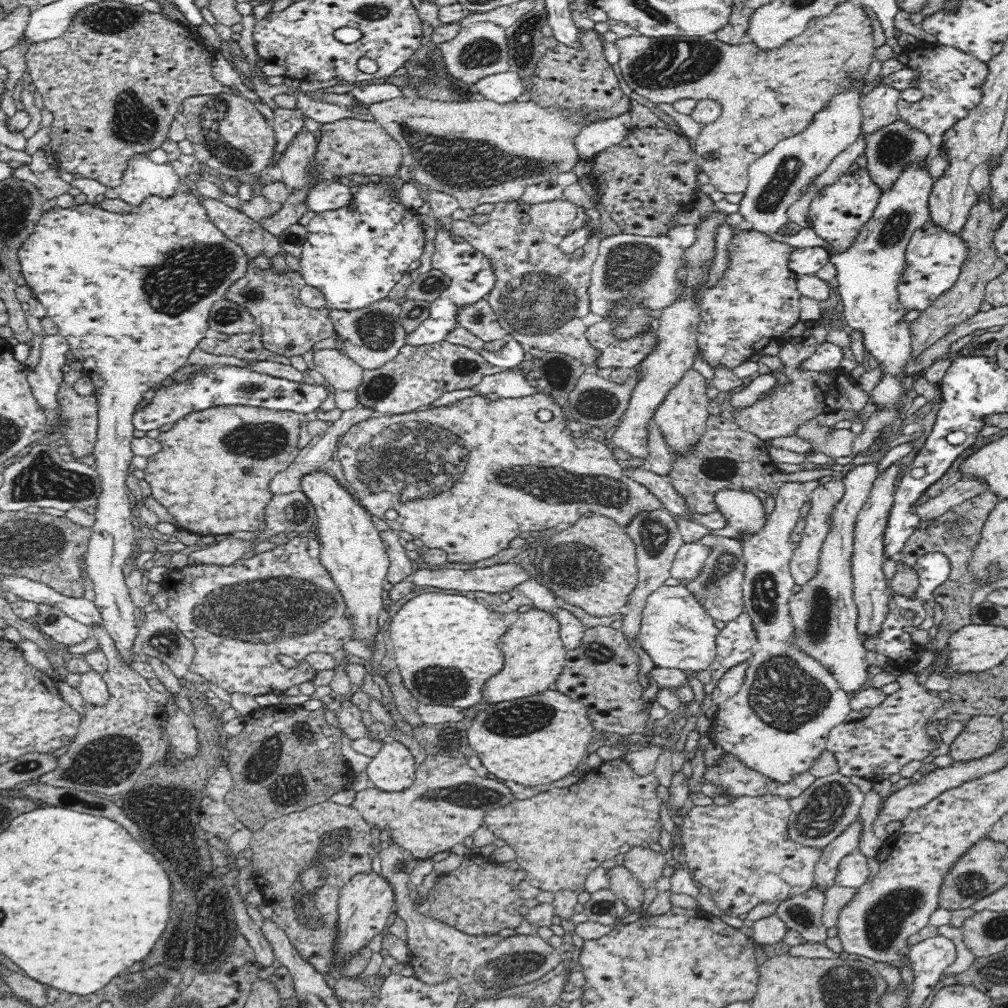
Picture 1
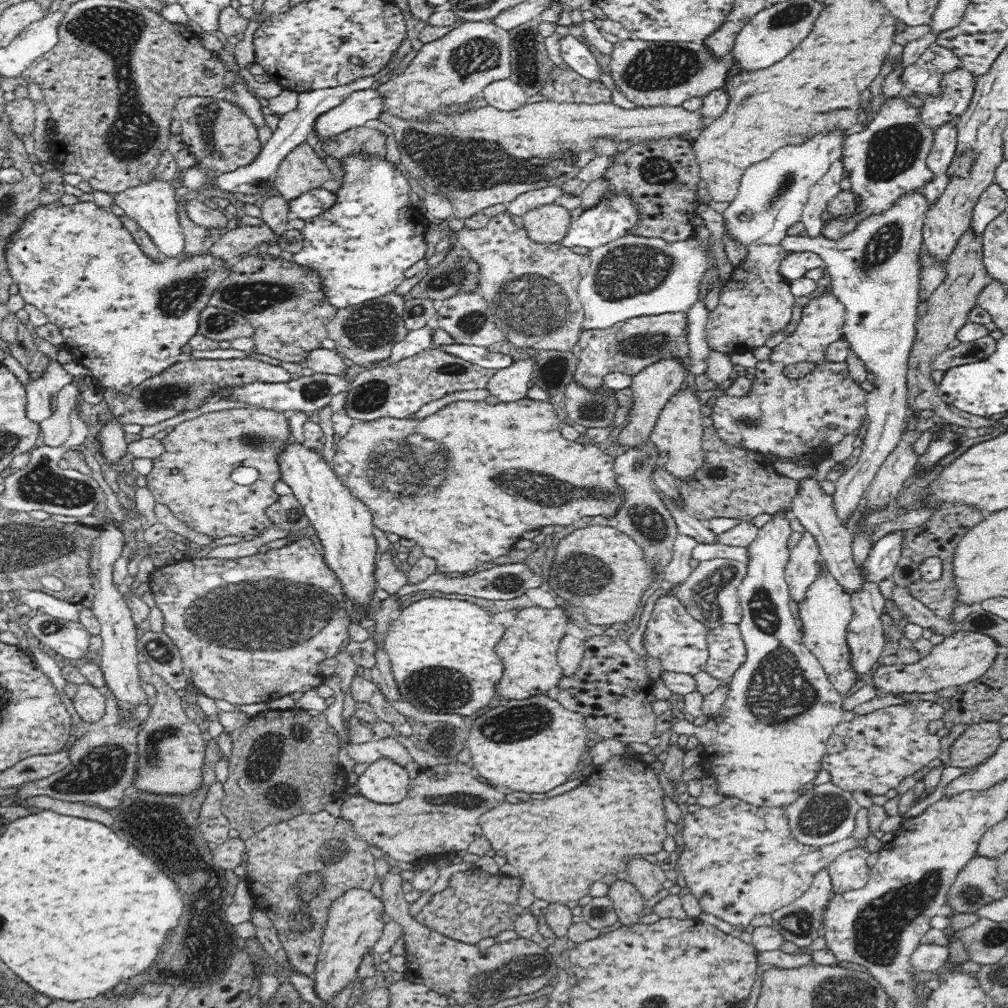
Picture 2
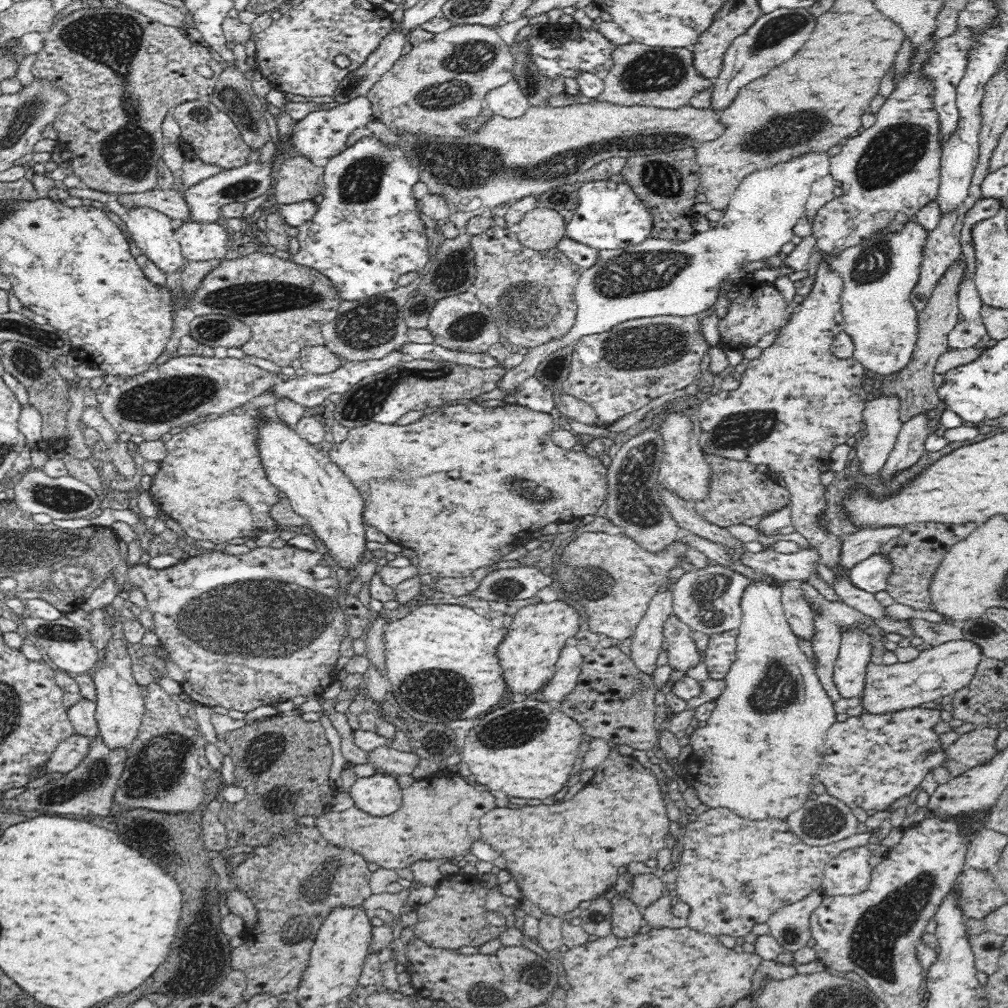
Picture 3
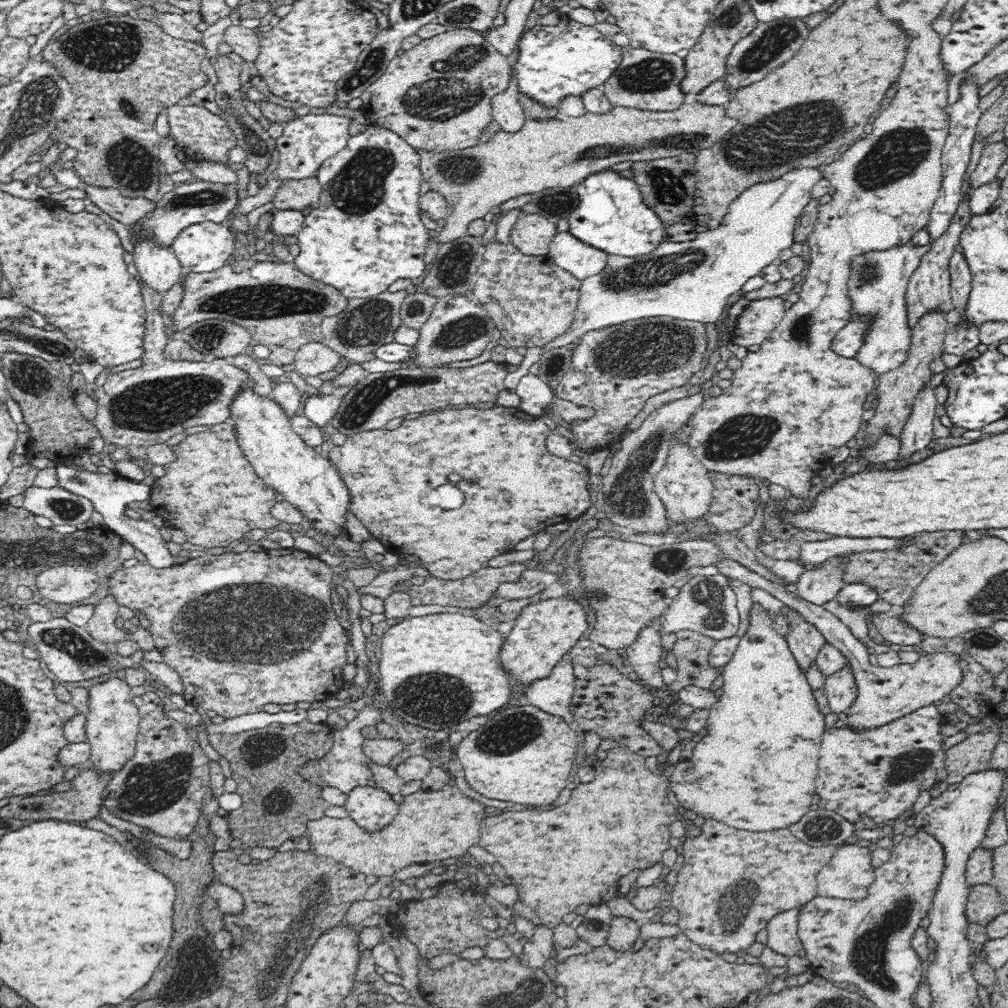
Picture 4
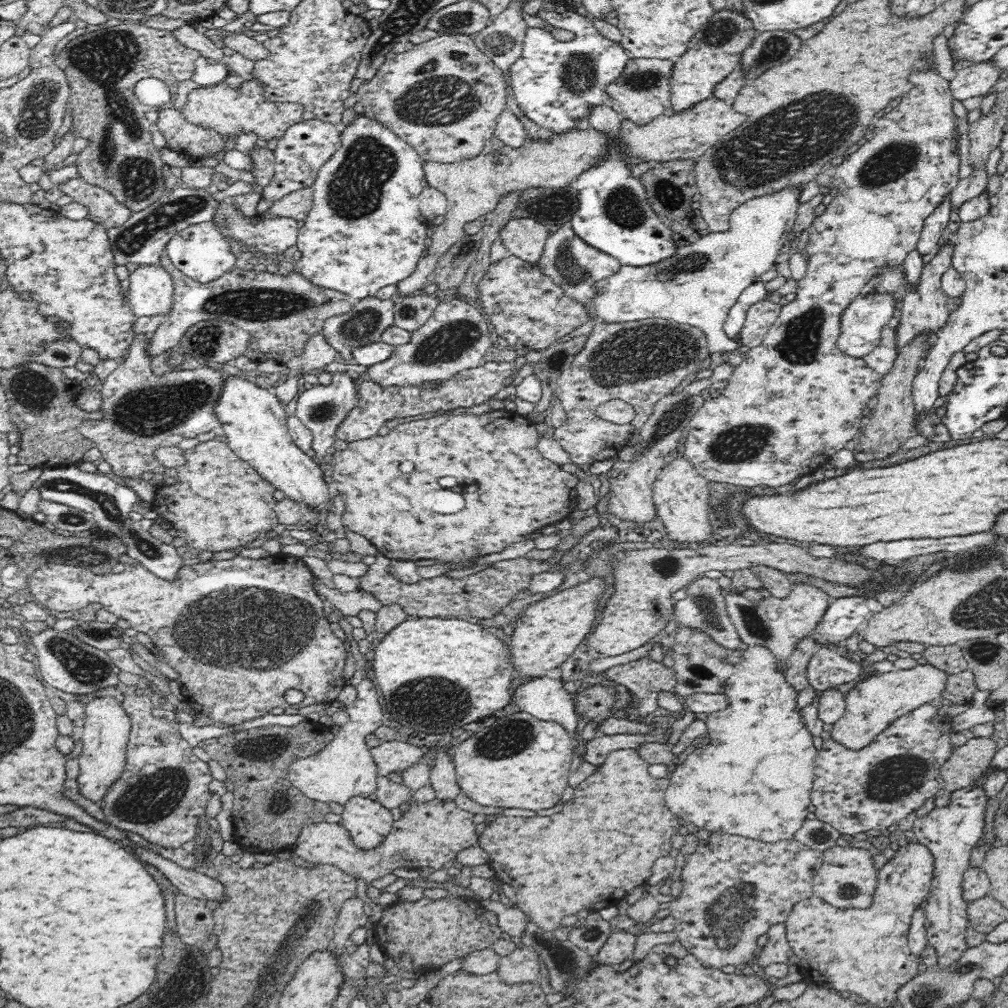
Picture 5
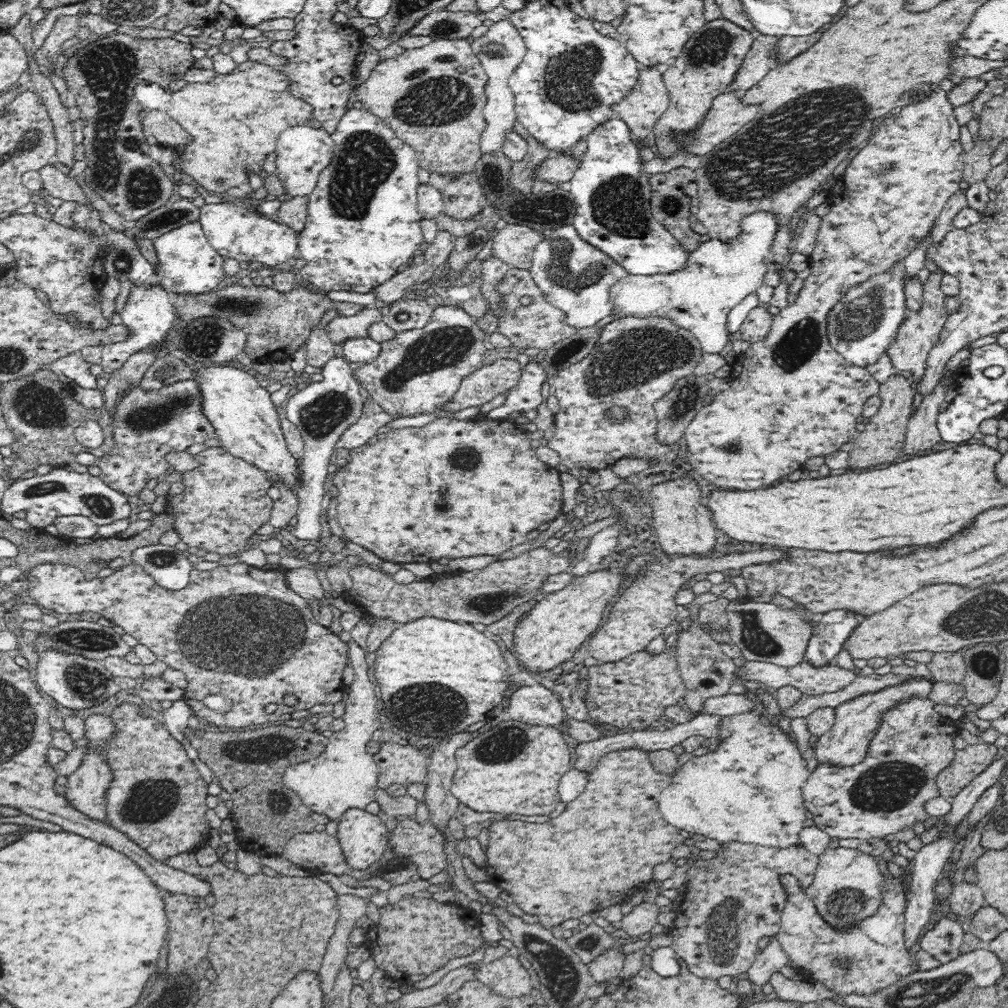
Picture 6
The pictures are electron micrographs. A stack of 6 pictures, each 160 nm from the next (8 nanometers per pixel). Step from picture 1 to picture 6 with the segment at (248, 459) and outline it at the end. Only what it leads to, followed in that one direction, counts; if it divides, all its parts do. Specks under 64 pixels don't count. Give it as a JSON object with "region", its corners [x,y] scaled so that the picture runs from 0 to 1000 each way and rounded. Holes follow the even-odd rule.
{"region":[[[221,443],[206,444],[194,451],[194,457],[198,459],[196,464],[185,468],[181,472],[180,478],[185,482],[185,486],[177,492],[171,492],[168,504],[173,515],[173,525],[178,534],[187,542],[194,542],[214,548],[219,552],[231,552],[239,549],[244,544],[244,536],[250,532],[260,522],[268,516],[272,498],[265,492],[265,486],[273,478],[254,462],[227,450]]]}

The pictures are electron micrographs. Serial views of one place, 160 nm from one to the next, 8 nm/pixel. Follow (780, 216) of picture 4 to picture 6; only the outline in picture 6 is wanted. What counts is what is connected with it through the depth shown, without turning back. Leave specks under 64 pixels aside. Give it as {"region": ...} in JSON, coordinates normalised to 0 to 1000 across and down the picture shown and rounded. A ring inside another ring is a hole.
{"region":[[[754,209],[743,212],[735,220],[736,233],[723,241],[712,238],[694,241],[694,244],[684,251],[684,259],[678,269],[658,273],[623,273],[615,277],[605,287],[605,300],[608,302],[608,311],[615,314],[643,315],[647,313],[664,315],[673,323],[687,329],[692,336],[697,349],[702,351],[712,351],[720,345],[720,340],[724,339],[721,326],[722,311],[740,294],[750,291],[752,285],[757,282],[757,274],[761,271],[762,256],[766,239],[768,239],[772,223],[770,215],[766,211]]]}

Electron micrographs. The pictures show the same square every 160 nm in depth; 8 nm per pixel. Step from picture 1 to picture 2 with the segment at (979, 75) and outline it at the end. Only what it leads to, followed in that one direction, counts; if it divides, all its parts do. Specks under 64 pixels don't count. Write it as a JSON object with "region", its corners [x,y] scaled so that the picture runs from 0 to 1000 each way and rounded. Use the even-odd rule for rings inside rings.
{"region":[[[955,67],[943,69],[936,75],[935,95],[916,95],[915,119],[923,127],[931,127],[940,119],[950,118],[959,108],[967,91],[967,77]]]}

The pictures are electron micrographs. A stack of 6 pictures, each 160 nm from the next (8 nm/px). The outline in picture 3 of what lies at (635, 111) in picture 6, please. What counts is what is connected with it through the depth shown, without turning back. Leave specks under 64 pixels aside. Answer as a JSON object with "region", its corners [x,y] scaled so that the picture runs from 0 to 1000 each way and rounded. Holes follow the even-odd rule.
{"region":[[[635,43],[615,45],[607,53],[609,63],[598,79],[598,91],[591,98],[575,95],[561,98],[557,92],[554,96],[545,98],[546,106],[558,106],[567,103],[580,103],[587,100],[605,101],[624,106],[649,106],[667,108],[671,103],[682,103],[692,91],[698,90],[703,82],[687,63],[685,48],[648,47]]]}

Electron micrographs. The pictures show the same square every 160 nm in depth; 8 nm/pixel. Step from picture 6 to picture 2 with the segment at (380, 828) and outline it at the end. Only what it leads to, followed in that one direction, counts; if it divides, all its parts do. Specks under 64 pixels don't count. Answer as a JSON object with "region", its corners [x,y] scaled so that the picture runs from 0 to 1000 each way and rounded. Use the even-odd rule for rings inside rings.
{"region":[[[375,753],[354,772],[355,788],[375,798],[393,798],[405,788],[408,774],[401,761]]]}

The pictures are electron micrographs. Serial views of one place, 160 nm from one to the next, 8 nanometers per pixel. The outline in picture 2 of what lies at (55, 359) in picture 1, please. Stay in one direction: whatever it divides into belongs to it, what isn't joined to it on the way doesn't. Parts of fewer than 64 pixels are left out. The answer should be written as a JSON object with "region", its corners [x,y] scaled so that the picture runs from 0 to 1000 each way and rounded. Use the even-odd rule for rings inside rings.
{"region":[[[49,358],[47,368],[39,375],[30,378],[25,385],[26,388],[26,416],[33,421],[40,421],[50,413],[50,393],[57,391],[66,381],[72,380],[74,373],[67,370],[58,358]]]}

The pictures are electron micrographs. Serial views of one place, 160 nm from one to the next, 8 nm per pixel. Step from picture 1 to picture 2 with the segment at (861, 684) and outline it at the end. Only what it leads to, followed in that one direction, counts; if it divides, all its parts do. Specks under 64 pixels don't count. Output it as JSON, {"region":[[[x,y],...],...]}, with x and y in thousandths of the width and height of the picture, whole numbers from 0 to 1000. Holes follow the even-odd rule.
{"region":[[[915,191],[895,193],[881,208],[870,213],[859,215],[853,219],[851,226],[831,238],[823,238],[812,234],[780,234],[775,243],[782,251],[805,250],[813,254],[818,268],[818,274],[824,283],[824,290],[838,304],[838,320],[836,323],[838,336],[844,341],[844,347],[855,359],[861,369],[868,372],[866,387],[860,388],[859,411],[861,427],[854,442],[855,449],[851,458],[828,477],[826,491],[829,511],[835,517],[841,516],[847,509],[853,495],[860,489],[865,475],[872,468],[873,462],[883,452],[893,439],[898,429],[900,400],[900,371],[902,368],[902,353],[908,338],[910,328],[909,318],[912,316],[911,302],[913,302],[913,271],[915,263],[912,252],[916,246],[916,226],[921,210],[921,199]],[[817,564],[817,569],[811,571],[810,576],[802,582],[799,594],[792,598],[792,603],[798,622],[797,640],[813,656],[828,685],[837,690],[849,678],[849,668],[843,662],[843,644],[839,638],[840,621],[847,609],[844,589],[837,586],[837,582]]]}

